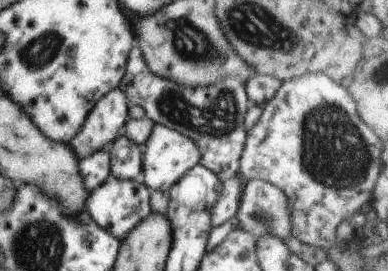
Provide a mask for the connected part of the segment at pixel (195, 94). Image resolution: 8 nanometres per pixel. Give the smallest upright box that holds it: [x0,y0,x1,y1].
[118,43,251,183]

